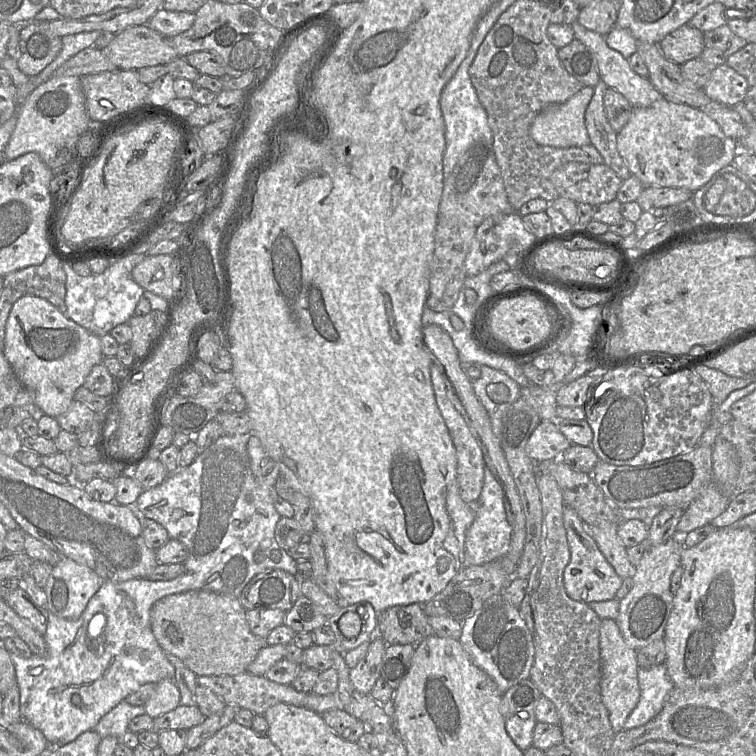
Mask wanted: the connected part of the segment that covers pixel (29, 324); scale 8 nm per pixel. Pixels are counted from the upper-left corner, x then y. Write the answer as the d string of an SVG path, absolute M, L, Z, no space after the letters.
M25 295L12 306L6 322L3 354L11 365L19 381L34 393L34 404L44 414L56 418L67 411L74 400L75 391L83 385L92 368L102 363L100 337L75 323L48 300Z

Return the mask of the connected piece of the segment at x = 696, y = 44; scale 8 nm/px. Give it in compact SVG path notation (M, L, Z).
M689 23L666 35L658 44L664 57L678 65L699 58L704 45L704 34Z

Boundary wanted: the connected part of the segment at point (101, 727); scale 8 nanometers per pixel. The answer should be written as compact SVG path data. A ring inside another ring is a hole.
M126 700L121 701L97 723L95 730L101 738L114 736L119 742L128 731L130 721L145 714L144 706L132 706Z

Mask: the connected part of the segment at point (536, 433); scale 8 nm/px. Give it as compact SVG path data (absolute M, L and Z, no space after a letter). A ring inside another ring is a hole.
M541 421L528 439L526 452L535 463L541 463L559 459L570 446L571 442L561 433L555 421Z

